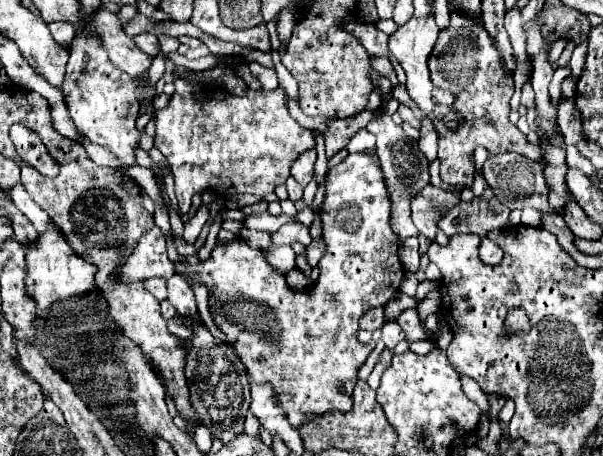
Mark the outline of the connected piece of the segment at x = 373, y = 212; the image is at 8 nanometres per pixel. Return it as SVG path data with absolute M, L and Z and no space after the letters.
M358 152L358 154L350 154L342 164L334 166L328 170L326 174L326 198L324 198L324 204L322 204L322 210L320 210L320 218L322 218L322 224L324 224L324 234L322 238L328 240L328 244L336 244L336 250L334 248L328 248L326 254L322 256L322 262L320 262L320 278L312 284L312 288L304 290L304 292L296 292L292 290L288 284L286 284L286 278L282 272L278 272L276 268L272 268L268 264L268 260L264 258L262 250L254 250L250 248L244 240L236 238L236 240L230 240L230 242L216 242L216 246L212 248L212 254L208 260L204 262L198 262L198 264L186 264L186 262L174 262L174 268L176 272L186 278L186 280L198 280L202 282L208 292L210 292L210 316L214 318L214 324L226 334L226 340L232 344L232 348L236 350L238 358L242 360L242 364L246 366L246 372L248 372L248 378L254 382L254 384L270 384L272 390L274 390L274 398L276 402L280 404L280 408L284 410L286 418L290 420L292 428L302 428L304 422L310 422L330 410L348 410L352 408L352 388L358 380L358 370L360 366L366 362L368 354L374 350L376 342L368 342L368 344L362 344L358 342L356 338L356 330L358 330L358 320L370 310L370 308L376 308L376 306L384 306L400 288L400 282L404 278L404 266L402 262L398 260L398 238L394 234L394 230L390 228L390 204L388 204L388 192L384 192L384 176L380 176L380 164L376 160L376 154L370 154L370 152Z

